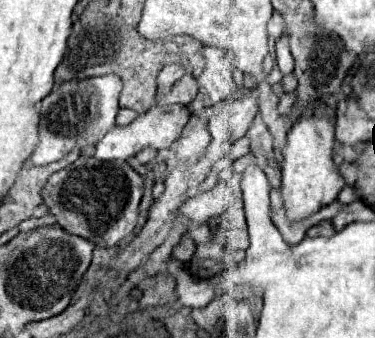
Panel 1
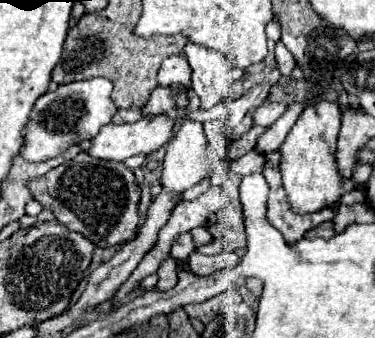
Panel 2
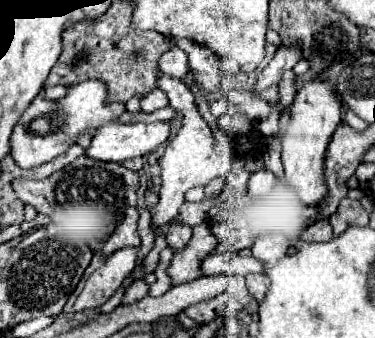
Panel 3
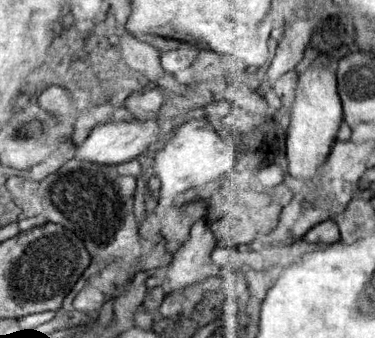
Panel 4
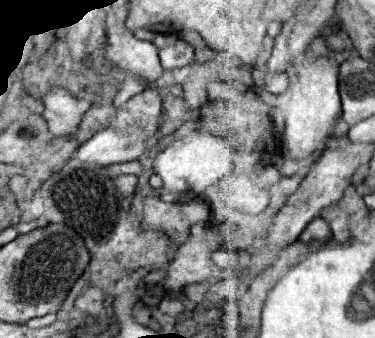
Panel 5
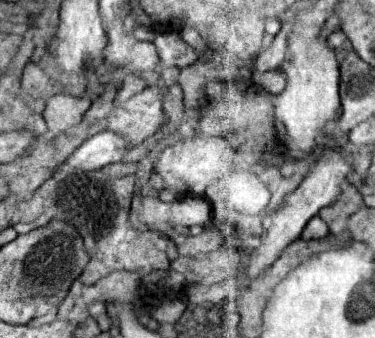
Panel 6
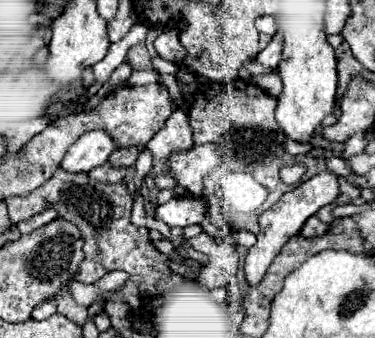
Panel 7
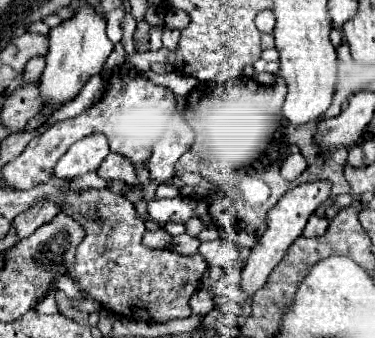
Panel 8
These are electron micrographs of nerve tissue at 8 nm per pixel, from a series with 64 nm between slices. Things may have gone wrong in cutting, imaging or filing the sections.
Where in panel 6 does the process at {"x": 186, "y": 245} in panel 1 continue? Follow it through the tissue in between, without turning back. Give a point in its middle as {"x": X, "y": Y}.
{"x": 151, "y": 210}

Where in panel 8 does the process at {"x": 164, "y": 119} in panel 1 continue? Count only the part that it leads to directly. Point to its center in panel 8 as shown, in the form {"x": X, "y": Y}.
{"x": 84, "y": 157}

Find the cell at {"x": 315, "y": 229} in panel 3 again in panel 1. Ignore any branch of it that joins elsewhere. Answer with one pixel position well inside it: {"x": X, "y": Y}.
{"x": 324, "y": 229}

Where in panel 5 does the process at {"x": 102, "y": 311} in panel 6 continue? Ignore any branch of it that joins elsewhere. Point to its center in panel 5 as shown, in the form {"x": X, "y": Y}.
{"x": 92, "y": 303}

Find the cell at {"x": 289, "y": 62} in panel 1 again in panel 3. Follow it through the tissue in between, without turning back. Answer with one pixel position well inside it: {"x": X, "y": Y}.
{"x": 287, "y": 87}

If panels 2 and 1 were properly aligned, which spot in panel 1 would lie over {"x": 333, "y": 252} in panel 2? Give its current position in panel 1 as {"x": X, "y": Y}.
{"x": 332, "y": 254}

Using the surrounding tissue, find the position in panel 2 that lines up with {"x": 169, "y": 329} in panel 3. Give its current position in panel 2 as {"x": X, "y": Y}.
{"x": 171, "y": 324}

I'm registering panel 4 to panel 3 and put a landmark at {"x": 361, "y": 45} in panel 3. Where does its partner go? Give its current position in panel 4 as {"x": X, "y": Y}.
{"x": 358, "y": 39}

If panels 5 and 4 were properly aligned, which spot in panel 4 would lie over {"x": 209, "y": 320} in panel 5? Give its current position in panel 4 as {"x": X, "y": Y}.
{"x": 208, "y": 320}

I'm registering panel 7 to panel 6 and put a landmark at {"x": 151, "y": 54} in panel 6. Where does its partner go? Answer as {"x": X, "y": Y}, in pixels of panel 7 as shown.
{"x": 149, "y": 54}

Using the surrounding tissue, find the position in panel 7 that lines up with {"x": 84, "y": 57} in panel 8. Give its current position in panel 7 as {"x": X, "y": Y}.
{"x": 82, "y": 57}

